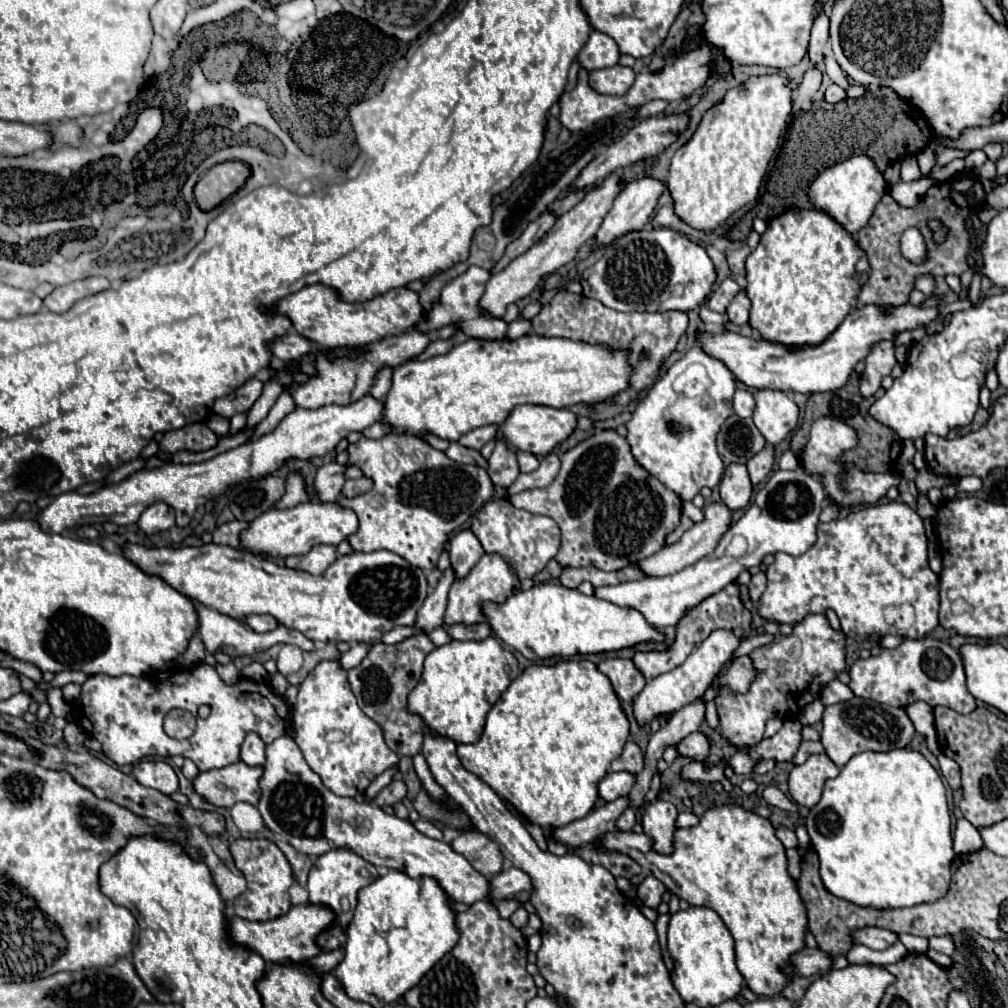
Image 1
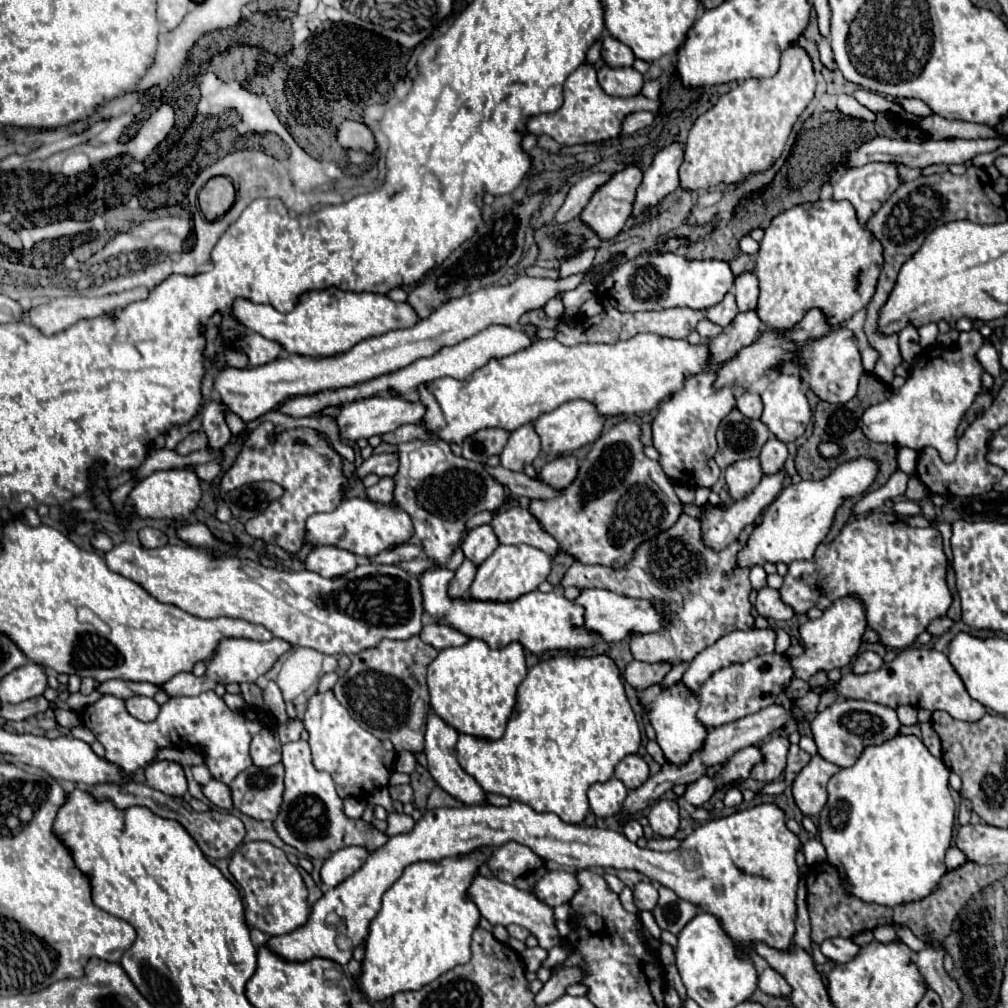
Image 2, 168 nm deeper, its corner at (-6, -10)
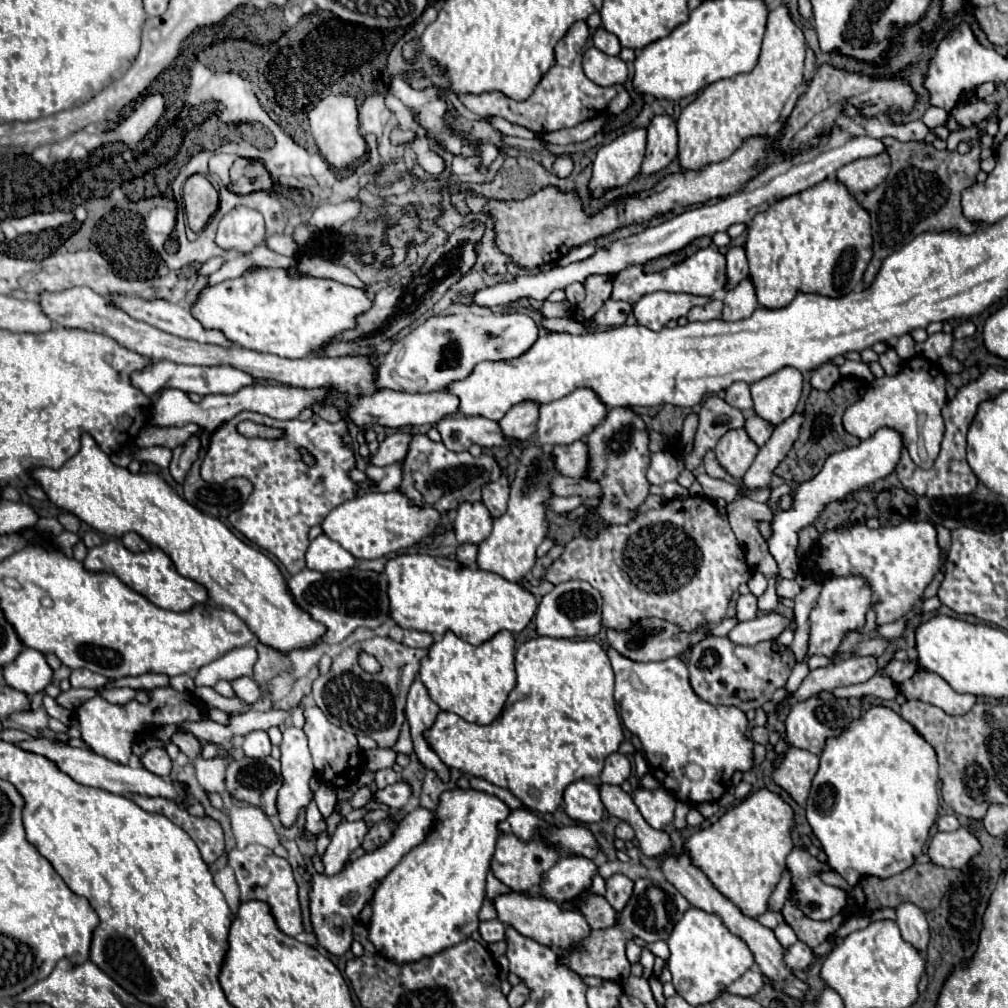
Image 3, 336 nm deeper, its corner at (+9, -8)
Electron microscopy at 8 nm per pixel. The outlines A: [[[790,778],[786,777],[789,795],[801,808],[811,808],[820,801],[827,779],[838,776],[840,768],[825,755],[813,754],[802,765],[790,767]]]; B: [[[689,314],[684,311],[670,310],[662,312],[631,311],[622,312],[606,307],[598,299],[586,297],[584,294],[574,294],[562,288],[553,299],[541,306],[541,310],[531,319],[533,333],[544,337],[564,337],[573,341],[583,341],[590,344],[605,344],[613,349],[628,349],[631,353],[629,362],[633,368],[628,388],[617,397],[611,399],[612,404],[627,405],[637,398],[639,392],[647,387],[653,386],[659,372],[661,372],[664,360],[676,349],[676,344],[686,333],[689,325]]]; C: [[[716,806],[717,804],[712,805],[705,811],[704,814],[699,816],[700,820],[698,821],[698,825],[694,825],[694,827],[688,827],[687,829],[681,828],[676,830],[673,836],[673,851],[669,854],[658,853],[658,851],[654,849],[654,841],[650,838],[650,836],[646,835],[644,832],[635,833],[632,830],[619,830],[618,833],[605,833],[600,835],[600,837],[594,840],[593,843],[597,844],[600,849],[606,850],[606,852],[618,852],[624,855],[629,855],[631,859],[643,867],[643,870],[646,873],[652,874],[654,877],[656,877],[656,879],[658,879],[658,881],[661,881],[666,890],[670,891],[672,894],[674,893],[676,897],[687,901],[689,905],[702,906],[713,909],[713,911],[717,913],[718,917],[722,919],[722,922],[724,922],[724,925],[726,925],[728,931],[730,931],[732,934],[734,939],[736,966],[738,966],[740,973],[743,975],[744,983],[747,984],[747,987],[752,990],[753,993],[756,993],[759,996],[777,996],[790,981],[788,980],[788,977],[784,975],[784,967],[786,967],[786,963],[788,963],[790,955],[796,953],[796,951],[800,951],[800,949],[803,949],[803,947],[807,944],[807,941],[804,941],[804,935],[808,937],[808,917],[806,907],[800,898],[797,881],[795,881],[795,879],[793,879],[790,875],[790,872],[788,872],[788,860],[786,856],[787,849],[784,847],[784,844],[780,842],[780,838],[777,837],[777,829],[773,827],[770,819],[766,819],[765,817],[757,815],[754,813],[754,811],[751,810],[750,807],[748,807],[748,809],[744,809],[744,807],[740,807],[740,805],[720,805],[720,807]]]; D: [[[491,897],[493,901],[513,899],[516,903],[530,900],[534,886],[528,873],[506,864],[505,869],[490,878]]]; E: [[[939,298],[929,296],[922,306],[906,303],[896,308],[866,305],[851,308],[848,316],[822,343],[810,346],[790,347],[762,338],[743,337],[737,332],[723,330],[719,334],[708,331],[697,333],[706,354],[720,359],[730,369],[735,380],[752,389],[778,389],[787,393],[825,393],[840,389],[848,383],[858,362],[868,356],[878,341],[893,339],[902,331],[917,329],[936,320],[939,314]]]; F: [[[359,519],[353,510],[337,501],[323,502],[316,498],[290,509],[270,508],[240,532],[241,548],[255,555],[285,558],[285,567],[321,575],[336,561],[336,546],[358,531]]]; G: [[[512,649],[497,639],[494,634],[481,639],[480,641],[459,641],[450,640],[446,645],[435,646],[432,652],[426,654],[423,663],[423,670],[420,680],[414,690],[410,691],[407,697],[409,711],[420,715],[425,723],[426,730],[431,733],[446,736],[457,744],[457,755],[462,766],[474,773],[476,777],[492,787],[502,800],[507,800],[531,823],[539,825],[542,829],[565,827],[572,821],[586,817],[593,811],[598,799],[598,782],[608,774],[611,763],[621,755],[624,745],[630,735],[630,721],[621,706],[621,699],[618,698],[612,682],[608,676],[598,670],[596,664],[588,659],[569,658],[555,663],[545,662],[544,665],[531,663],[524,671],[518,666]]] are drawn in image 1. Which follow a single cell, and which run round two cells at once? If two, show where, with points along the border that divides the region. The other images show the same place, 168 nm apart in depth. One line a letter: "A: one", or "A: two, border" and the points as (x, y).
A: one
B: one
C: one
D: one
E: one
F: two, border (335, 546), (324, 543), (314, 544), (304, 554), (289, 554), (285, 558)
G: two, border (521, 672), (509, 683), (487, 712), (483, 730), (477, 741), (457, 744)

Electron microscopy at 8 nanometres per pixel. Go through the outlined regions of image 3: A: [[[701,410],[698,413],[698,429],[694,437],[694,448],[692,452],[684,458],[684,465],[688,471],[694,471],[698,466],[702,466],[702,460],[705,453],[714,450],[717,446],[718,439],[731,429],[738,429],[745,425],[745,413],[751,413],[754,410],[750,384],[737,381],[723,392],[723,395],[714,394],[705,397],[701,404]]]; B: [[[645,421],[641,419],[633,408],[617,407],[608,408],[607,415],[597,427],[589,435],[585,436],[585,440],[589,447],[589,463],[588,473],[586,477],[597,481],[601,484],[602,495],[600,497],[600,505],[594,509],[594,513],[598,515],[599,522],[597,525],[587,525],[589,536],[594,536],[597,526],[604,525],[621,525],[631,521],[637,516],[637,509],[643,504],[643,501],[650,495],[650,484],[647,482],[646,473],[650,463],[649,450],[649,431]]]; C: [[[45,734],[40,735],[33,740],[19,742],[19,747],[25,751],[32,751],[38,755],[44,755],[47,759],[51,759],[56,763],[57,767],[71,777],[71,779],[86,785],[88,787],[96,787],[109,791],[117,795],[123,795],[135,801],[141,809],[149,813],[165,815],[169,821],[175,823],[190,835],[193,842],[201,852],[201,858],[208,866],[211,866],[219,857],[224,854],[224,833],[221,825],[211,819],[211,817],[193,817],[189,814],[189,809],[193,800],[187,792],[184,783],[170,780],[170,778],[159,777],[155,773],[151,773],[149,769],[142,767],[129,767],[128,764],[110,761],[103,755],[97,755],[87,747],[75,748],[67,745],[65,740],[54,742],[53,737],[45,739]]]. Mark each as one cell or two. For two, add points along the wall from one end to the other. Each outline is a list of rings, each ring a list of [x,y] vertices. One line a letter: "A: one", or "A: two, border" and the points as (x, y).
A: two, border (723, 395), (732, 406), (744, 413)
B: one
C: two, border (130, 798), (134, 794), (154, 797), (161, 796), (172, 800), (185, 810)

